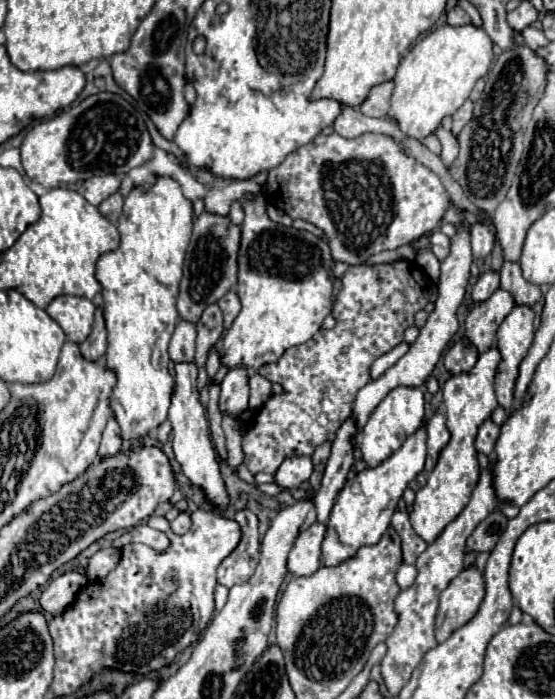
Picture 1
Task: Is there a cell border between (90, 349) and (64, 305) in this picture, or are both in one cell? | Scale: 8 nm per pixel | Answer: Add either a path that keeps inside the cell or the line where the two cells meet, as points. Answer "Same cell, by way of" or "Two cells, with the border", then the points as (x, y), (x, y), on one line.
Two cells, with the border (79, 345), (82, 342), (84, 342), (84, 340), (86, 340), (86, 338), (88, 338), (88, 336), (91, 334), (95, 313), (99, 305)

